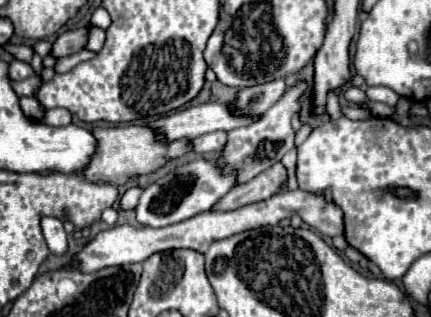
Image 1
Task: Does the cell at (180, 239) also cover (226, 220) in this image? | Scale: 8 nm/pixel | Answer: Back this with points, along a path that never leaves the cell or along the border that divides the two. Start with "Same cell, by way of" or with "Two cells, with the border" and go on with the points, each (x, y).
Same cell, by way of (202, 232)

